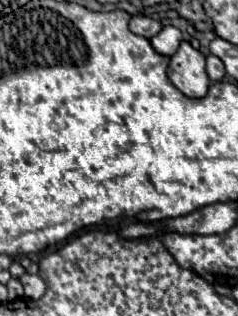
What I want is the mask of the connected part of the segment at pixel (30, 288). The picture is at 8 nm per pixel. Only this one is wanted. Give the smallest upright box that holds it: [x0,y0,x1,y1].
[19,273,47,299]

